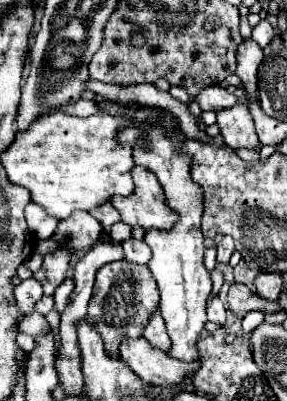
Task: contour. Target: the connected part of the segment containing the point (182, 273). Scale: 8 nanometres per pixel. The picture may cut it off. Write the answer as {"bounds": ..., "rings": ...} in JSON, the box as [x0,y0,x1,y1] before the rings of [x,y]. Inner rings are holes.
{"bounds":[117,118,211,362],"rings":[[[127,118],[131,124],[129,128],[121,128],[117,132],[117,142],[133,146],[133,160],[139,166],[149,168],[159,184],[165,190],[165,204],[179,216],[171,230],[157,230],[151,228],[145,234],[145,242],[149,244],[153,258],[149,262],[149,270],[157,280],[161,302],[159,310],[167,326],[167,334],[171,338],[171,348],[167,354],[171,358],[183,362],[195,362],[199,358],[197,352],[197,338],[207,322],[205,302],[211,294],[211,276],[203,264],[203,234],[201,234],[201,216],[203,216],[203,188],[193,182],[191,178],[191,156],[183,154],[181,148],[187,140],[187,134],[177,126],[167,132],[165,126],[159,122],[141,122],[135,118]],[[143,142],[143,148],[137,144]]]}

